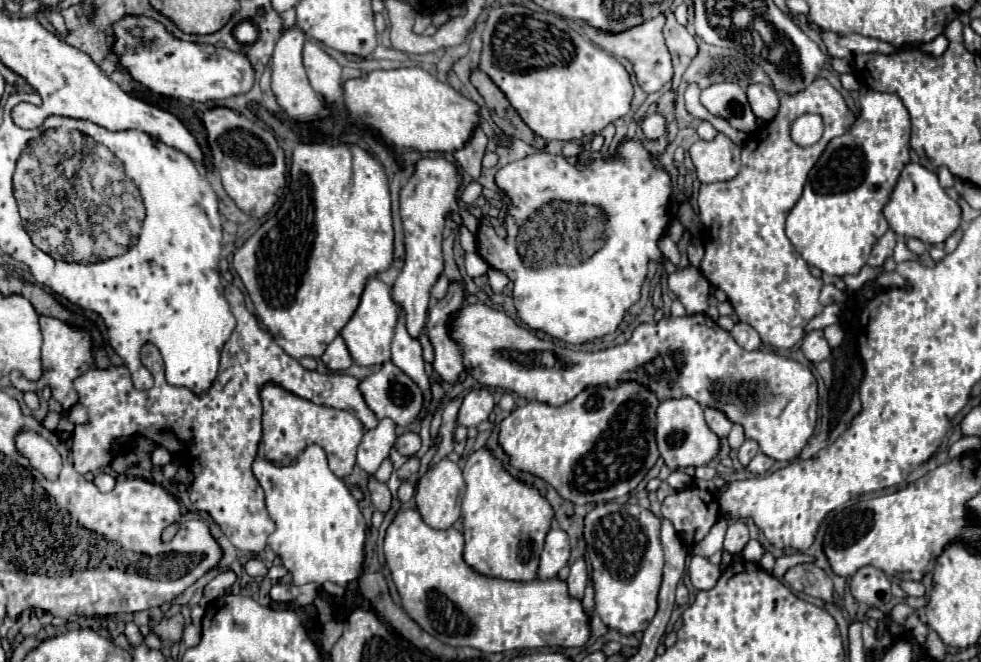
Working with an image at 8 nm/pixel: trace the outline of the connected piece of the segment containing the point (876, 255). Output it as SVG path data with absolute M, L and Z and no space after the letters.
M888 230L888 232L876 242L876 246L872 248L872 254L870 254L868 264L870 264L870 266L882 266L882 264L886 262L886 258L892 256L894 246L896 246L896 234L894 234L892 230Z

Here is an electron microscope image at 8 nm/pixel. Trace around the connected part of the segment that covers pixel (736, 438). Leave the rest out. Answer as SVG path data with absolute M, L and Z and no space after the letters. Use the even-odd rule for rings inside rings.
M740 424L732 426L732 430L728 434L728 442L730 442L732 450L738 450L742 446L742 442L744 442L744 428Z

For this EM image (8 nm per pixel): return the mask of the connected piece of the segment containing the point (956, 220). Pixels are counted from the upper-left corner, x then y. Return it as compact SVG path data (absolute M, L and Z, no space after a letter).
M908 164L902 170L900 180L890 194L890 202L884 206L884 216L896 234L918 238L928 246L938 246L946 242L946 238L952 236L962 222L962 210L958 202L954 202L938 184L936 172L930 172L920 164Z

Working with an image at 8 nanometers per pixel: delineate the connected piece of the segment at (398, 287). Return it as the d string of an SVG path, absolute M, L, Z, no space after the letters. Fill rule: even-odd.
M444 156L436 158L422 158L416 164L416 172L408 180L408 184L400 190L400 216L406 244L406 260L400 276L392 286L392 300L404 310L406 314L406 330L412 338L418 338L424 330L426 316L428 316L428 300L430 290L438 276L444 270L442 264L442 232L446 214L450 210L458 210L456 192L462 178L454 164L450 164Z

